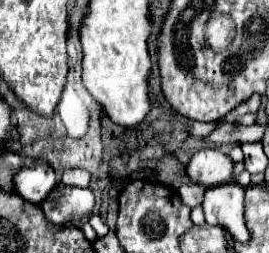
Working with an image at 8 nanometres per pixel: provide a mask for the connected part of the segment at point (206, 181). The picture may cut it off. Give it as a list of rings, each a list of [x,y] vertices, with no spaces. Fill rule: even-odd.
[[[204,147],[194,153],[186,165],[186,173],[192,183],[200,183],[204,187],[222,185],[224,181],[232,179],[232,161],[226,153]]]

